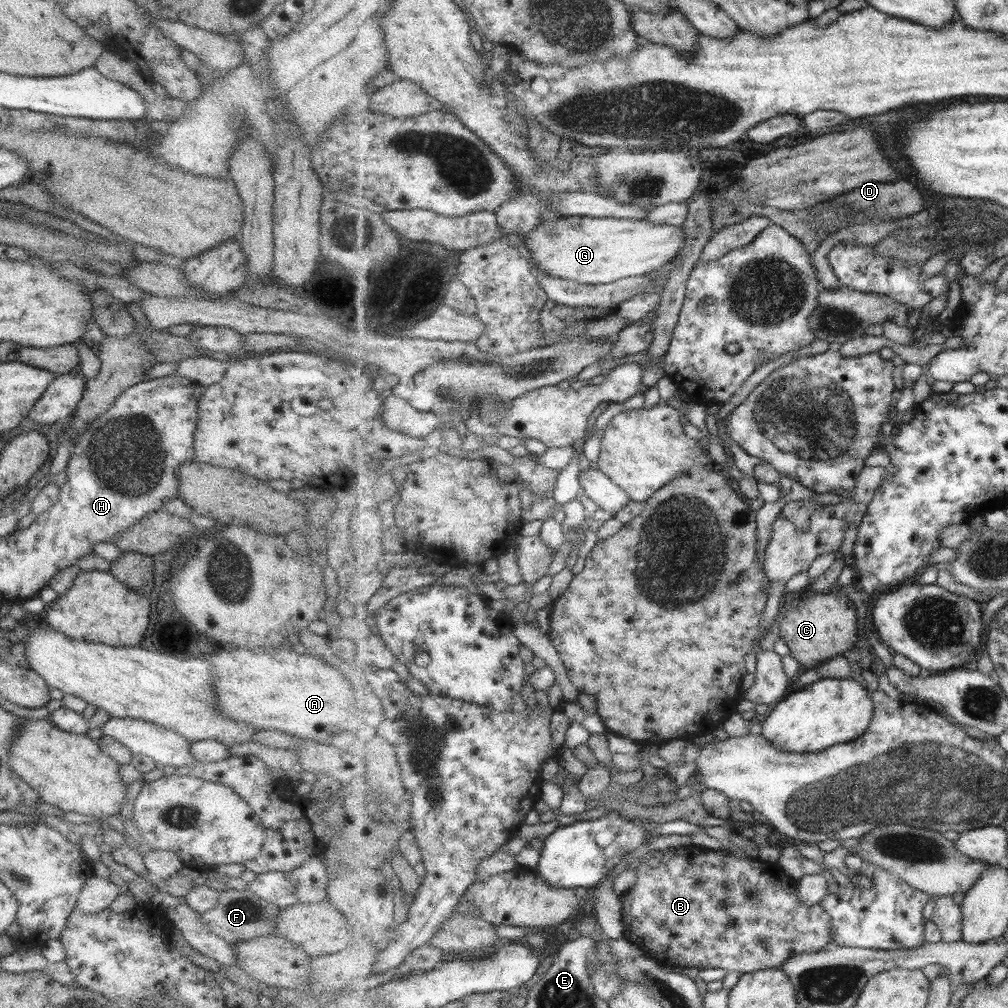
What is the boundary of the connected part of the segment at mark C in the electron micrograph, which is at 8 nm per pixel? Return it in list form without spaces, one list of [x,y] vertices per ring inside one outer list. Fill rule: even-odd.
[[[832,589],[828,593],[817,593],[808,599],[800,601],[797,596],[790,596],[794,601],[790,604],[784,617],[780,618],[780,638],[789,646],[791,655],[805,668],[814,670],[829,662],[829,658],[834,654],[839,655],[846,650],[851,650],[859,642],[859,628],[857,628],[857,608],[855,604],[845,596],[844,593]]]

